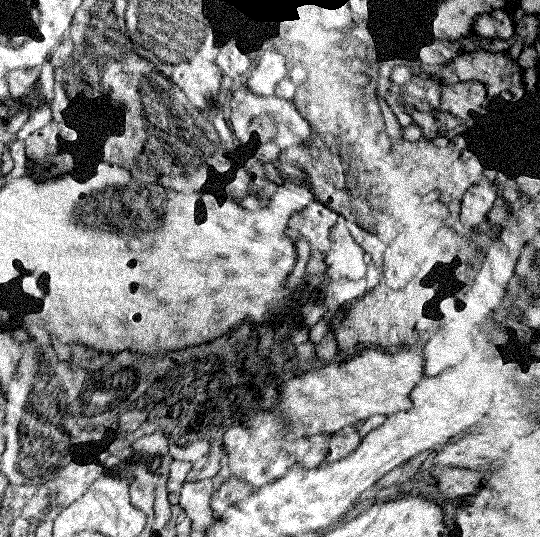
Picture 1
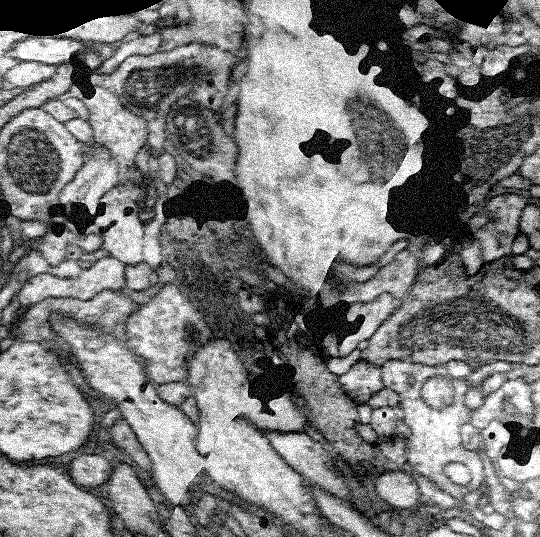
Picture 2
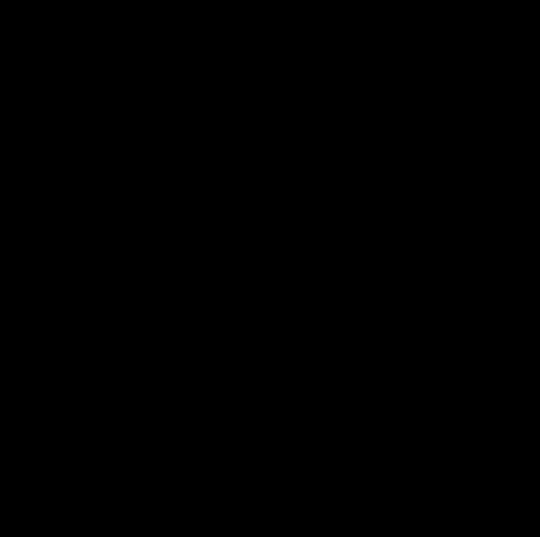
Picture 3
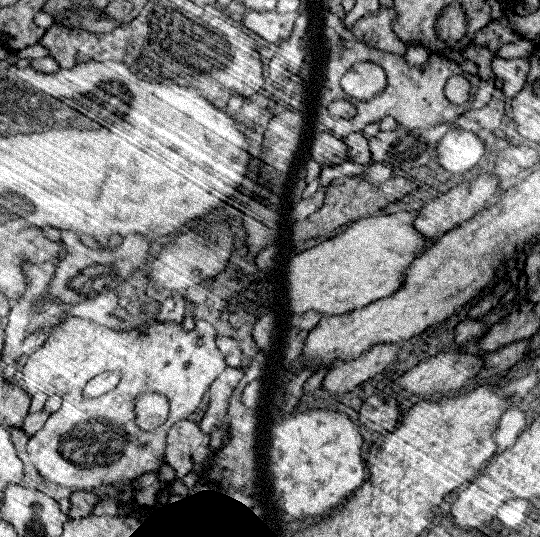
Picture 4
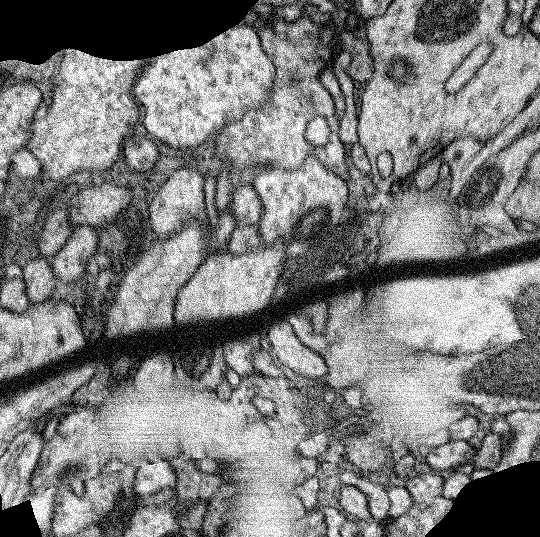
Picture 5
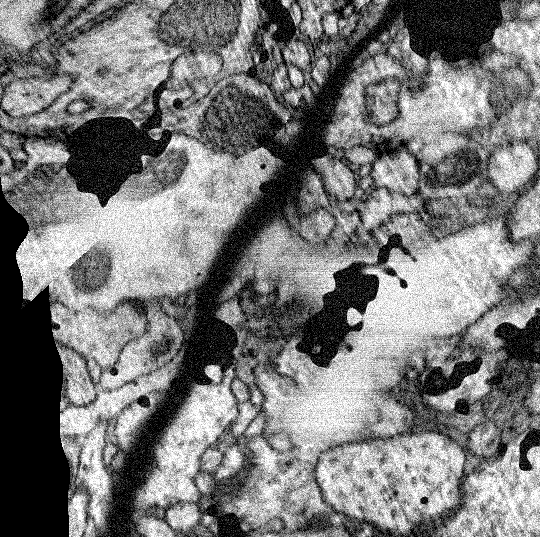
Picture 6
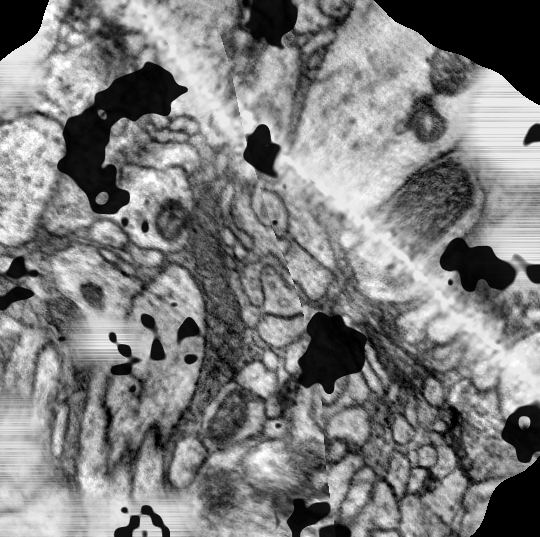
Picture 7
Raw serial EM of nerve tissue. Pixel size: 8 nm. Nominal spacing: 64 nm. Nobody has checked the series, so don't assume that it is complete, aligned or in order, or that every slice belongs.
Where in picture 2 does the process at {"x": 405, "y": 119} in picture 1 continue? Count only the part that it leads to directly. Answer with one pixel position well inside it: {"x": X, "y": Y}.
{"x": 494, "y": 381}

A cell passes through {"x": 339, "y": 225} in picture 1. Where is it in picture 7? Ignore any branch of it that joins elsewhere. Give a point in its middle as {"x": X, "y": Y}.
{"x": 278, "y": 332}

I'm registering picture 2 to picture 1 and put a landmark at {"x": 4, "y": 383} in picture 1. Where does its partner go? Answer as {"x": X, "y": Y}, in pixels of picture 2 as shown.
{"x": 204, "y": 33}

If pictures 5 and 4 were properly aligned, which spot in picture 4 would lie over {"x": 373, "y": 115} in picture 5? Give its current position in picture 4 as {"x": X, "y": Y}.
{"x": 192, "y": 385}

